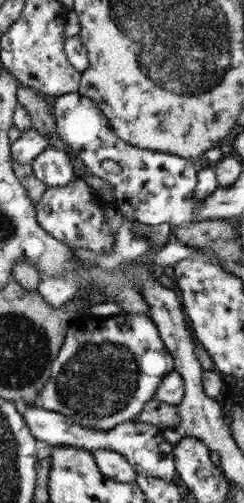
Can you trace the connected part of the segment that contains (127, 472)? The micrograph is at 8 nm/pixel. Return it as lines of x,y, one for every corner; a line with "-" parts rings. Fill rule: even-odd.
97,449
92,453
97,467
107,479
121,483
134,483
136,480
136,470
125,455
111,449

